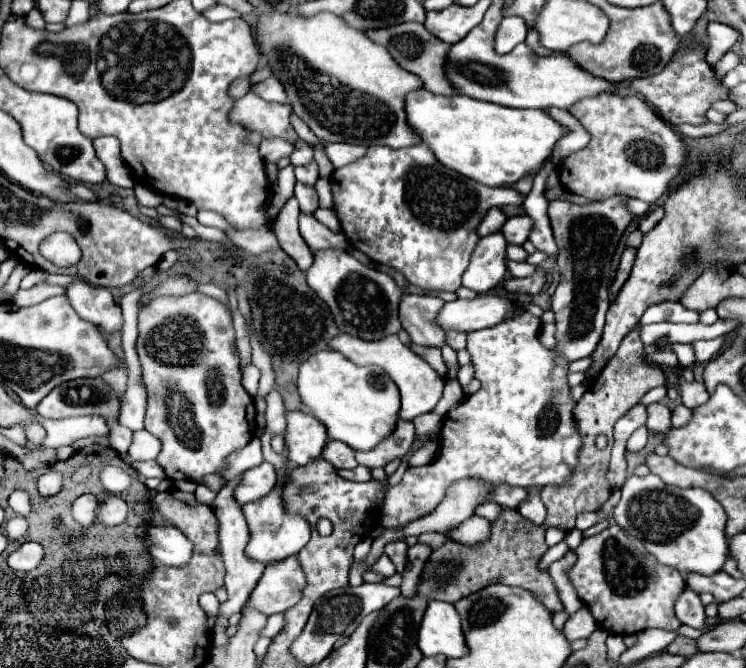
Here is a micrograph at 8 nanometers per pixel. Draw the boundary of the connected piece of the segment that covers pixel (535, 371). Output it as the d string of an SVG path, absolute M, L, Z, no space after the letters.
M529 312L505 320L493 328L469 332L467 350L475 364L475 378L481 382L481 390L465 398L455 410L451 410L441 428L441 456L419 468L407 468L403 480L389 488L379 510L379 520L383 528L403 528L405 524L431 514L445 498L447 488L463 478L477 478L489 486L507 484L521 488L543 488L543 486L563 486L571 478L571 470L577 466L581 450L581 434L575 426L571 398L571 386L567 384L569 364L557 350L545 348L539 342L541 320Z

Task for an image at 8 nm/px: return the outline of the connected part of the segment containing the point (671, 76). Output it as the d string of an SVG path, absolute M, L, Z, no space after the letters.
M689 46L689 48L679 48L673 60L665 66L663 72L651 76L651 78L641 78L633 80L633 88L643 94L643 98L649 98L649 104L659 110L661 118L673 126L679 124L703 124L705 112L711 108L711 104L717 98L725 98L727 88L725 86L715 86L713 80L713 70L705 62L705 50L701 46Z

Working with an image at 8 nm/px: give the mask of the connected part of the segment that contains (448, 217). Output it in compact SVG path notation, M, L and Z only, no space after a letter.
M425 144L393 150L387 146L369 146L359 162L351 162L333 170L331 190L335 200L335 214L351 244L367 254L375 264L385 264L399 270L407 282L429 290L451 290L461 286L461 276L469 266L469 258L479 242L475 230L491 206L521 206L525 196L513 188L489 188L471 178L447 170L431 154Z

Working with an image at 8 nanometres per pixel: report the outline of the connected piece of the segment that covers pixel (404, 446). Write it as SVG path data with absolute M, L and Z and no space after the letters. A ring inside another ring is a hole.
M399 420L393 434L383 440L375 450L371 452L357 452L357 462L367 468L383 468L395 458L403 458L413 444L415 438L415 426L409 420Z

